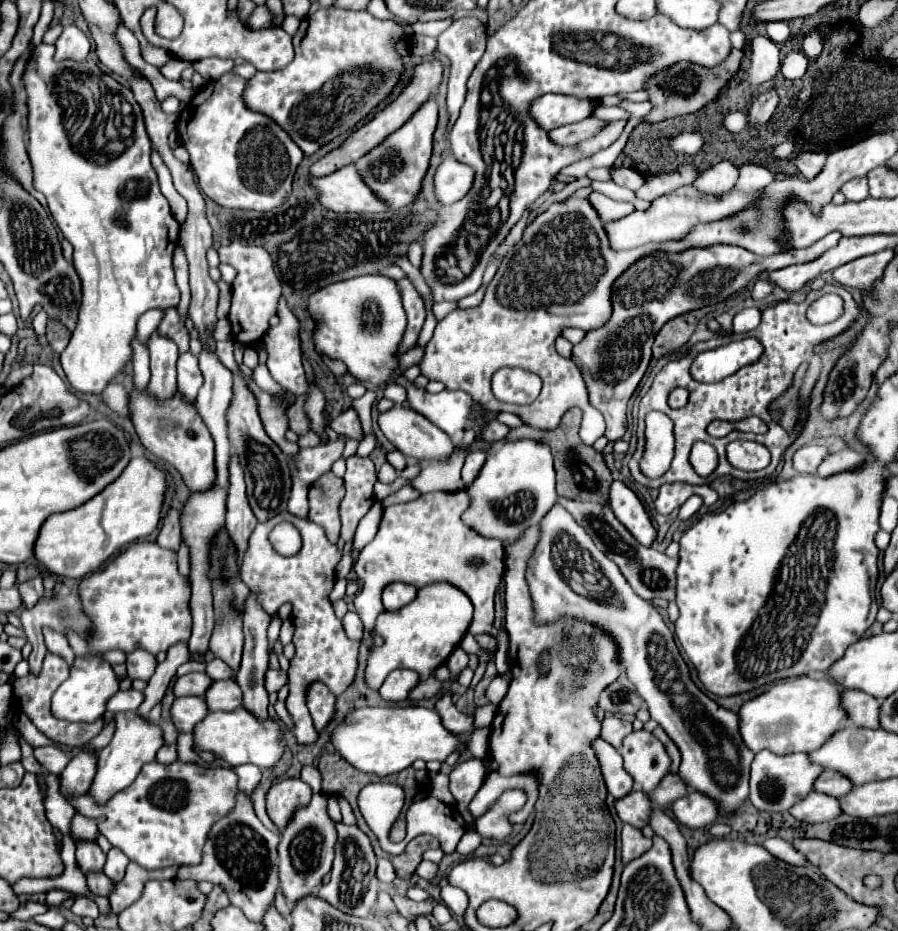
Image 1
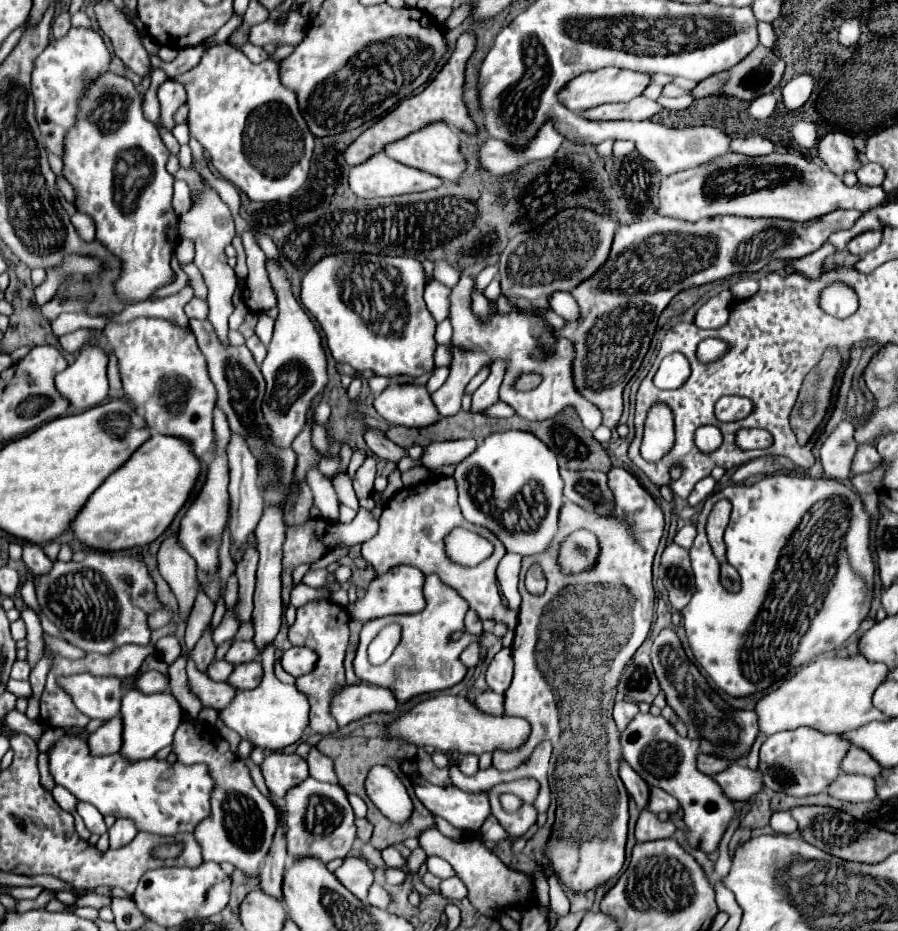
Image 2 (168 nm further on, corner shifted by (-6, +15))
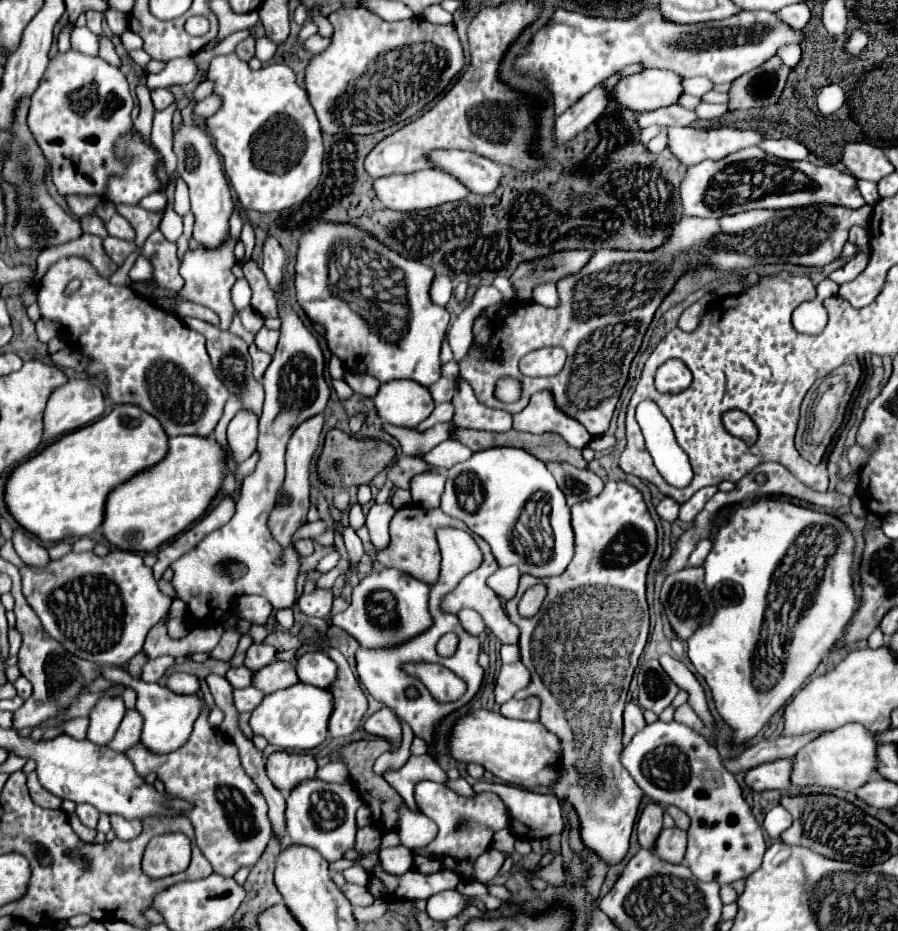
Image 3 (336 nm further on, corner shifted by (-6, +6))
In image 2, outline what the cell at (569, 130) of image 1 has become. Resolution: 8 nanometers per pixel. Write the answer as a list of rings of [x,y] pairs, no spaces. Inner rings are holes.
[[[640,96],[622,104],[602,104],[602,106],[590,108],[582,112],[582,116],[588,120],[650,120],[654,114],[662,110],[664,108],[658,102],[646,96]]]

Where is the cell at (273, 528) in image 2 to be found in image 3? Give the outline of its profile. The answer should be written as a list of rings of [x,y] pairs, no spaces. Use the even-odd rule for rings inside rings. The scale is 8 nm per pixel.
[[[310,417],[310,421],[304,421],[294,435],[290,437],[288,443],[288,451],[286,451],[286,479],[282,485],[282,501],[278,505],[274,505],[270,519],[268,519],[268,529],[272,533],[272,537],[286,549],[292,545],[292,535],[296,533],[296,529],[306,521],[306,513],[310,507],[310,463],[312,457],[318,449],[318,441],[320,441],[320,431],[322,431],[322,423],[324,417]]]

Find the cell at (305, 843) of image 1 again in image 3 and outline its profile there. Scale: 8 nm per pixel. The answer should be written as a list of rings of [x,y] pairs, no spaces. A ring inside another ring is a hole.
[[[320,779],[304,781],[304,785],[298,785],[290,791],[286,799],[286,831],[288,841],[292,845],[306,845],[316,849],[326,861],[338,861],[344,857],[348,849],[356,843],[356,819],[354,813],[362,805],[362,799],[358,793],[354,793],[354,785],[350,783],[324,783]]]

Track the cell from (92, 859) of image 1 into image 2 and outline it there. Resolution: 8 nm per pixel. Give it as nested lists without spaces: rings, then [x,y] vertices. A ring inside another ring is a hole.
[[[78,802],[76,810],[78,810],[78,814],[82,816],[84,824],[88,826],[88,830],[90,830],[92,834],[106,834],[106,832],[108,832],[108,828],[106,828],[106,824],[104,824],[102,814],[100,814],[92,804]]]

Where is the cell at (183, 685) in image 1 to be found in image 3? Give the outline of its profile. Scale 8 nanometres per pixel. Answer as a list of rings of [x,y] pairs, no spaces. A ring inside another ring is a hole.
[[[236,667],[236,669],[230,669],[226,673],[226,679],[228,683],[234,687],[234,689],[244,689],[250,685],[250,677],[252,677],[252,671],[246,669],[246,667]]]

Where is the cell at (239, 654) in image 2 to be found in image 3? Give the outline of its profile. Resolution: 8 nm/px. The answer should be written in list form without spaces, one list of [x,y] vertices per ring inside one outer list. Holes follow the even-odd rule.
[[[250,645],[248,653],[246,653],[246,659],[244,659],[244,665],[250,669],[250,671],[258,671],[262,667],[266,667],[268,663],[274,661],[274,647],[272,645]]]

